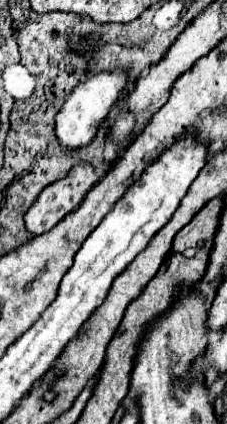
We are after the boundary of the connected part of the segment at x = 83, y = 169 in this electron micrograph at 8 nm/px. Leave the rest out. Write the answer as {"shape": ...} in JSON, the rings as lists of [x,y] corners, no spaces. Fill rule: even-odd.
{"shape":[[[89,163],[77,165],[65,179],[45,187],[35,205],[25,215],[25,227],[33,235],[41,235],[57,225],[67,213],[77,209],[91,187],[99,181],[97,169]]]}

